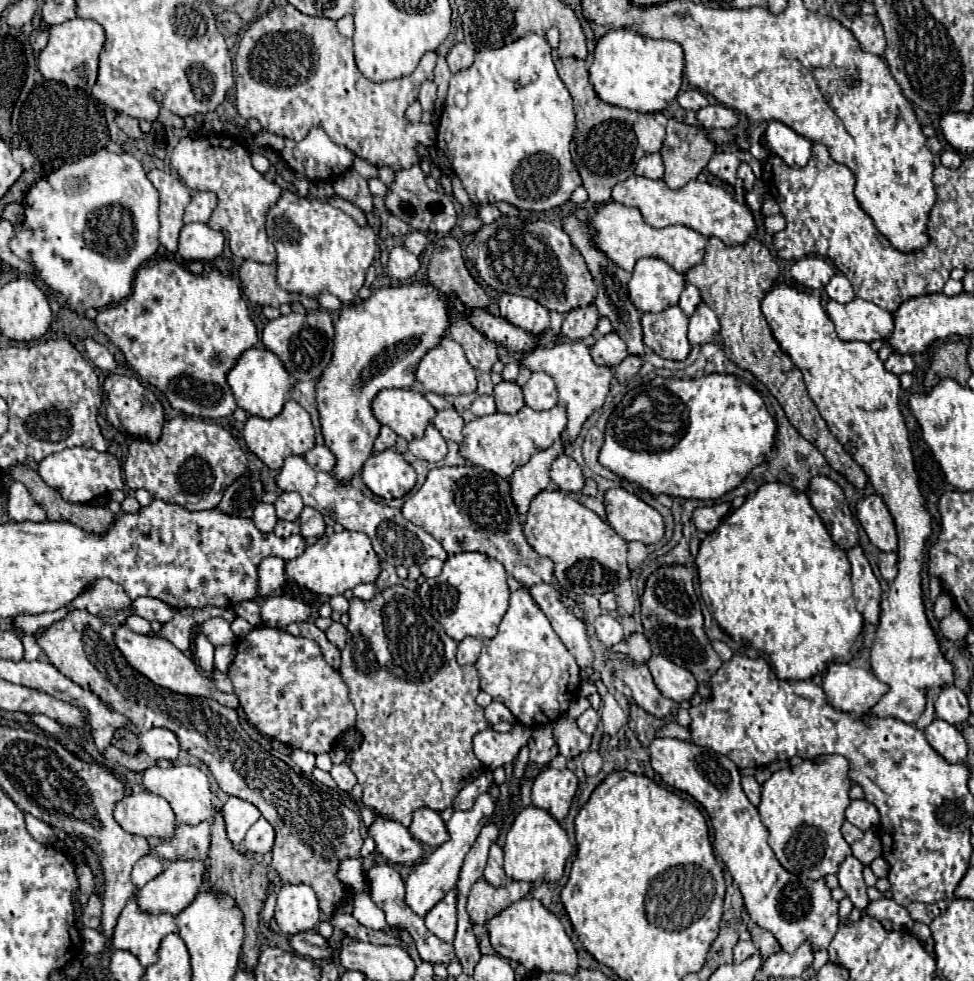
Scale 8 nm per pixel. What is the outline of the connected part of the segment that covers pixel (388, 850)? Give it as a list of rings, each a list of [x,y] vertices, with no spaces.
[[[376,815],[368,835],[374,839],[376,851],[394,865],[416,865],[422,859],[420,843],[412,839],[400,821]]]

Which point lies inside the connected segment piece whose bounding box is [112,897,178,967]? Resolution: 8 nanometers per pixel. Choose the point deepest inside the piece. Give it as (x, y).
(140, 934)

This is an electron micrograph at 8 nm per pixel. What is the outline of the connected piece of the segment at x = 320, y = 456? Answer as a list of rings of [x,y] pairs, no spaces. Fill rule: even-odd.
[[[316,445],[310,451],[306,451],[302,455],[306,459],[306,463],[310,463],[316,471],[332,471],[332,467],[336,465],[336,457],[330,453],[330,449],[326,445]]]

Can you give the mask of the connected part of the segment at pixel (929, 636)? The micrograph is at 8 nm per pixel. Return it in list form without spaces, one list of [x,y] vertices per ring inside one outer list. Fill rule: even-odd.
[[[776,285],[762,301],[762,313],[772,327],[774,337],[778,339],[784,353],[790,355],[790,359],[796,363],[796,367],[804,375],[804,383],[808,389],[808,395],[816,403],[822,419],[828,423],[830,433],[842,443],[846,453],[864,469],[868,481],[876,489],[876,493],[884,499],[888,505],[896,531],[898,531],[898,577],[890,583],[890,589],[886,593],[886,599],[882,601],[882,613],[880,623],[876,629],[876,639],[870,651],[870,671],[890,687],[890,691],[870,709],[870,717],[894,717],[904,723],[914,725],[918,717],[924,713],[926,707],[926,693],[936,687],[944,687],[954,681],[954,667],[944,657],[938,637],[926,617],[924,599],[922,599],[922,565],[924,565],[924,545],[926,539],[932,535],[932,517],[926,509],[926,499],[920,493],[918,487],[918,475],[914,469],[914,457],[910,449],[908,429],[900,411],[900,381],[896,375],[888,373],[884,369],[884,363],[880,361],[878,353],[870,349],[866,343],[856,341],[840,341],[834,323],[826,315],[820,299],[814,293],[802,291],[792,285]]]

